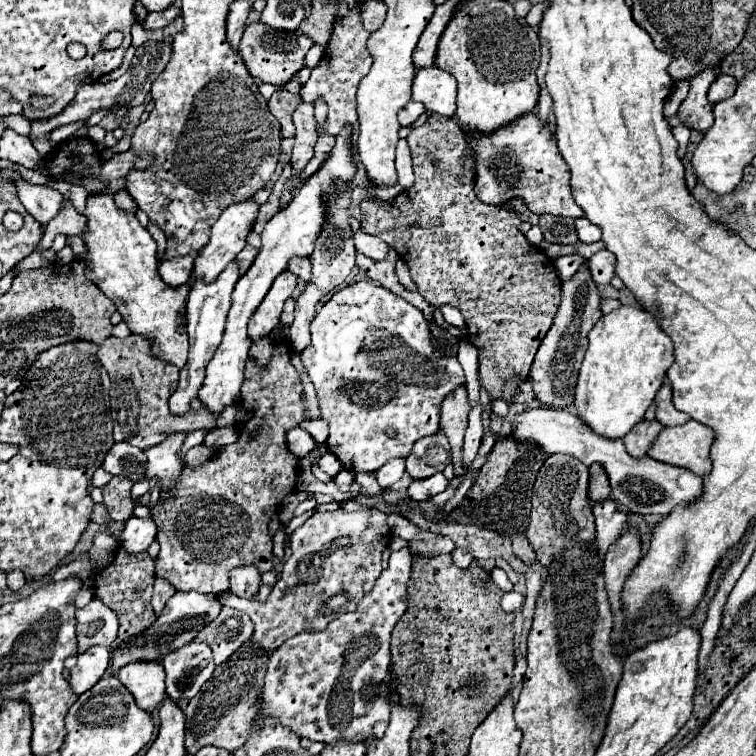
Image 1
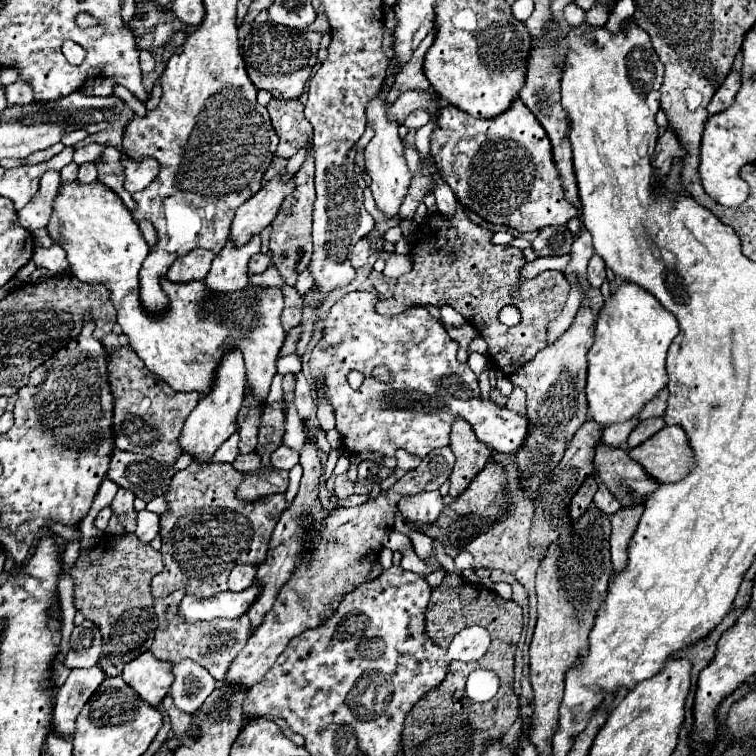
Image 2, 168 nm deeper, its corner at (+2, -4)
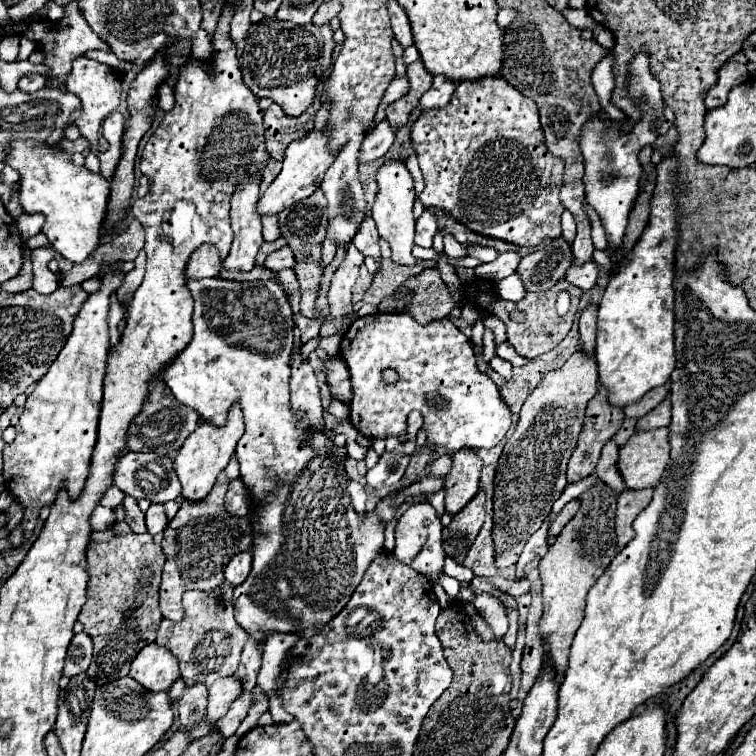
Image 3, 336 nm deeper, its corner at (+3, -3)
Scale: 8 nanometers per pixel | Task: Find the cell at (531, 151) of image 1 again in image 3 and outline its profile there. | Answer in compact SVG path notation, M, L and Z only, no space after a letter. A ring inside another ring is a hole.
M502 76L460 82L448 106L426 110L420 116L412 128L412 142L426 182L418 200L426 208L440 208L468 230L516 246L534 248L544 240L560 236L560 216L564 206L560 204L558 192L564 176L564 160L552 156L546 148L536 102L516 92Z

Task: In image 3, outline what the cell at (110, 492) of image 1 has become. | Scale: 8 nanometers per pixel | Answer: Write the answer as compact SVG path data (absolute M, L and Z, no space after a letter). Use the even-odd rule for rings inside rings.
M126 496L124 498L124 508L126 508L126 524L132 528L132 532L144 534L146 524L144 524L144 514L138 508L138 500L132 498L132 496Z

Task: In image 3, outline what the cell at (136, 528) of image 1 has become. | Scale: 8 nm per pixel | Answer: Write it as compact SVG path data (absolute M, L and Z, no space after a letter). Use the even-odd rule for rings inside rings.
M152 504L146 512L146 526L150 534L158 534L164 532L164 528L168 526L168 518L164 514L164 504Z

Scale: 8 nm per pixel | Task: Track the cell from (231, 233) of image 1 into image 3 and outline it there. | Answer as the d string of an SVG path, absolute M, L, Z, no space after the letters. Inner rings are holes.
M312 130L308 132L304 138L294 140L288 148L286 148L286 156L284 156L284 166L282 172L278 174L278 178L268 186L268 190L262 194L260 202L258 202L258 212L262 216L266 214L278 214L284 208L308 198L324 180L324 172L330 168L330 164L336 160L336 152L328 150L328 130Z

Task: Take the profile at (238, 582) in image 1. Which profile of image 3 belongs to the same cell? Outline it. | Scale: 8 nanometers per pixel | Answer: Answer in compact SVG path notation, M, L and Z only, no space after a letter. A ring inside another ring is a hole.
M244 550L244 552L236 554L228 562L228 566L224 570L224 576L226 576L228 582L232 582L232 586L240 586L248 578L250 568L252 568L252 552L250 550Z

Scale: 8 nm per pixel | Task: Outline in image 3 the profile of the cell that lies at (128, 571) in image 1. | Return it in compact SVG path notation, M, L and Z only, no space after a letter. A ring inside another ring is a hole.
M116 522L104 532L94 532L88 546L88 602L78 620L94 642L94 658L86 676L98 686L128 676L136 654L156 640L162 614L158 608L158 586L164 554L152 542L152 534L134 534L126 522Z

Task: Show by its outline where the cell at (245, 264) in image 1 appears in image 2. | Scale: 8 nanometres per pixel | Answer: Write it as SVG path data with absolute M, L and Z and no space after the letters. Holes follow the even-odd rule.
M257 253L257 255L253 255L249 259L249 275L263 273L269 265L271 265L271 257L269 255L263 255L263 253Z

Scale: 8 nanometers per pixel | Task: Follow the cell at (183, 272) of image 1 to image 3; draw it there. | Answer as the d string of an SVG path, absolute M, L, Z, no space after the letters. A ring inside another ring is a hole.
M204 244L194 250L194 254L188 262L186 276L188 278L212 278L220 272L220 268L222 268L222 260L220 260L216 246Z

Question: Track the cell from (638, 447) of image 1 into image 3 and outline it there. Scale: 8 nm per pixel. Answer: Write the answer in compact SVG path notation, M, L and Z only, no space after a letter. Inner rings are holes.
M666 398L664 402L660 402L654 410L650 410L644 418L638 420L636 424L636 430L654 430L654 428L662 428L662 426L668 426L670 424L670 398Z

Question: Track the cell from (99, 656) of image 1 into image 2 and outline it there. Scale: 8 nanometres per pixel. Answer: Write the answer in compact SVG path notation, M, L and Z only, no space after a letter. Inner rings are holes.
M99 665L91 669L73 669L67 681L59 687L57 703L53 709L55 729L57 733L71 737L75 731L75 719L87 699L95 693L95 689L105 679L105 673Z

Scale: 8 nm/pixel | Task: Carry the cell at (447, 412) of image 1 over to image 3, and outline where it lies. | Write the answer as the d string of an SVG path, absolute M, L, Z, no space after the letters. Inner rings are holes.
M464 448L452 456L452 468L446 476L446 500L448 514L458 514L478 492L482 460L474 450Z

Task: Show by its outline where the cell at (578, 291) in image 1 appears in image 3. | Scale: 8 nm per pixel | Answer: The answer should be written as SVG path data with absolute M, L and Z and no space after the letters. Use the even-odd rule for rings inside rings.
M584 352L572 354L560 370L546 372L538 388L522 406L520 422L508 438L494 478L494 528L496 566L514 566L528 538L548 518L552 504L566 488L568 460L578 444L586 404L598 392L596 360Z

